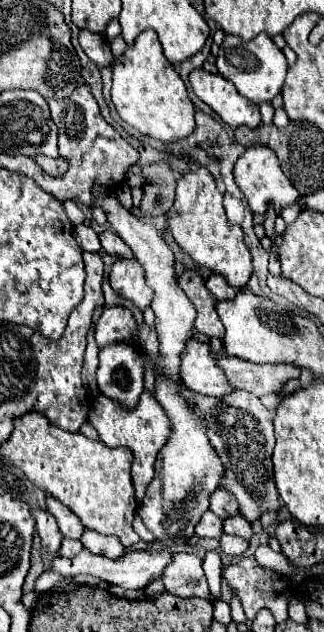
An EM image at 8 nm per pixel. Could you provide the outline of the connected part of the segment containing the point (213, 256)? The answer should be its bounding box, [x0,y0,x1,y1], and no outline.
[167,168,253,288]

